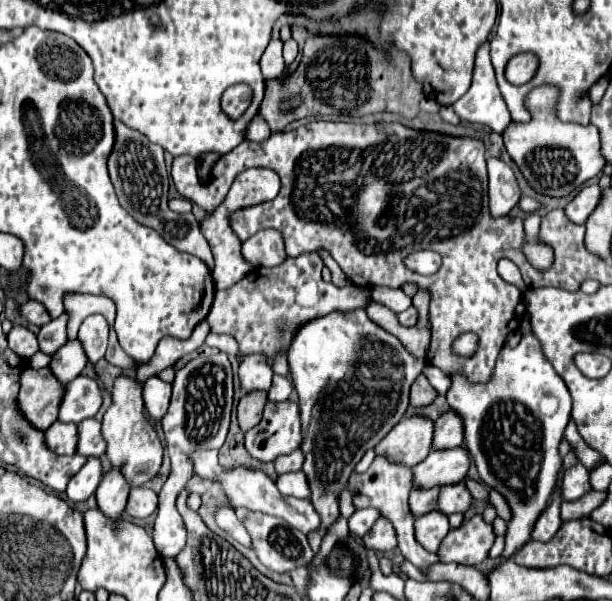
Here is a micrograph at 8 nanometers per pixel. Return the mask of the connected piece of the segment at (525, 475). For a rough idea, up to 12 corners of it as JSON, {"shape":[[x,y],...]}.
{"shape":[[529,318],[491,382],[453,374],[449,406],[481,480],[529,540],[563,464],[569,390]]}

